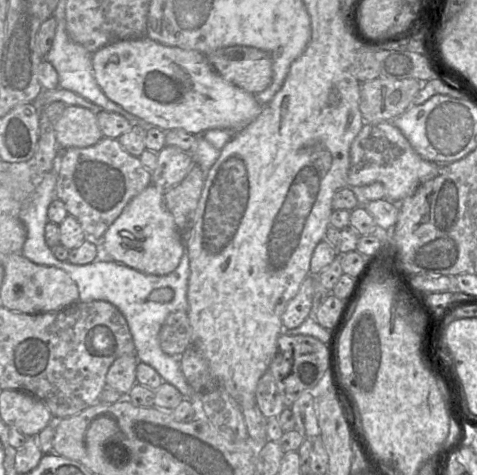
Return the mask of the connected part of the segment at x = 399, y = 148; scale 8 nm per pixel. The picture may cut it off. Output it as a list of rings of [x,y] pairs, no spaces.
[[[392,122],[365,123],[351,144],[346,187],[380,182],[386,189],[385,199],[401,202],[412,195],[421,184],[434,178],[439,173],[440,166],[442,165],[423,159]]]

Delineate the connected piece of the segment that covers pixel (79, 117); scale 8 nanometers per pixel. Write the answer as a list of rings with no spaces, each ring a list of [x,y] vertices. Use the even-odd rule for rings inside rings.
[[[67,105],[54,123],[58,147],[61,150],[86,148],[98,143],[103,134],[96,115],[89,109]]]

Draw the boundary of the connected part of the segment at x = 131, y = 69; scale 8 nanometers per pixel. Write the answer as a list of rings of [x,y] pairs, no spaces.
[[[148,37],[102,47],[93,53],[92,67],[97,84],[111,101],[162,131],[184,130],[195,136],[212,129],[240,131],[263,107],[255,95],[220,76],[205,54],[167,46]]]

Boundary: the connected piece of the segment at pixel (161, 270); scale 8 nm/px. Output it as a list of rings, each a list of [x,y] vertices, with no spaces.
[[[151,183],[125,206],[102,238],[110,259],[142,273],[158,276],[168,275],[178,267],[186,246],[172,213],[165,205],[164,193]]]

